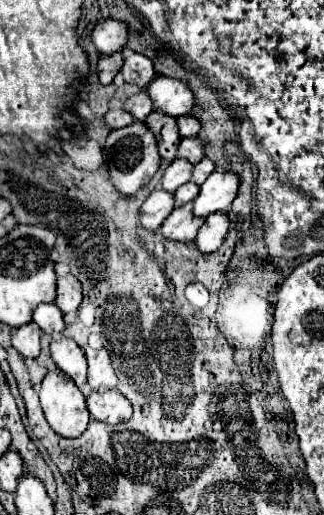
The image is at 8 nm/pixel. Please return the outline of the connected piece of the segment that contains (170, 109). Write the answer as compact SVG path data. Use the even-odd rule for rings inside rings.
M169 77L153 79L147 87L147 95L151 97L153 107L165 115L181 117L191 113L193 93L185 83L177 79L169 79Z

